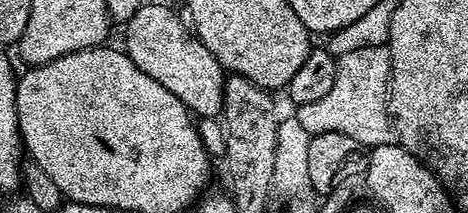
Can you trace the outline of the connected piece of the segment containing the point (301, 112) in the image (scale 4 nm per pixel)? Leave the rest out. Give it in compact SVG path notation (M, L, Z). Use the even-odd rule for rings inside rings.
M387 44L342 55L336 63L333 89L315 103L295 106L294 115L310 134L338 131L338 135L350 135L360 147L390 144L394 141L392 120L388 117L391 75L392 60Z

